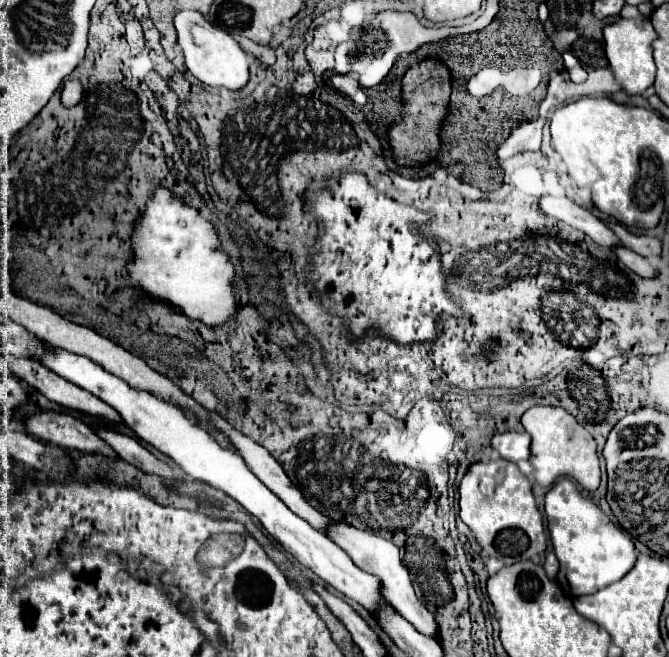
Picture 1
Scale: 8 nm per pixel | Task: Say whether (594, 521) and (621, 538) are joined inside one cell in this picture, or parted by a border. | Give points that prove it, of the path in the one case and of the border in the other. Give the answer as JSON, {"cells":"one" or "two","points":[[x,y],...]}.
{"cells":"one","points":[[605,533]]}

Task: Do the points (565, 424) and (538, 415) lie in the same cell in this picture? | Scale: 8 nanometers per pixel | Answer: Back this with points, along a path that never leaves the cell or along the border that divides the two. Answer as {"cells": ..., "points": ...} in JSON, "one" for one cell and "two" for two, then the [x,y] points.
{"cells":"one","points":[[551,426]]}

